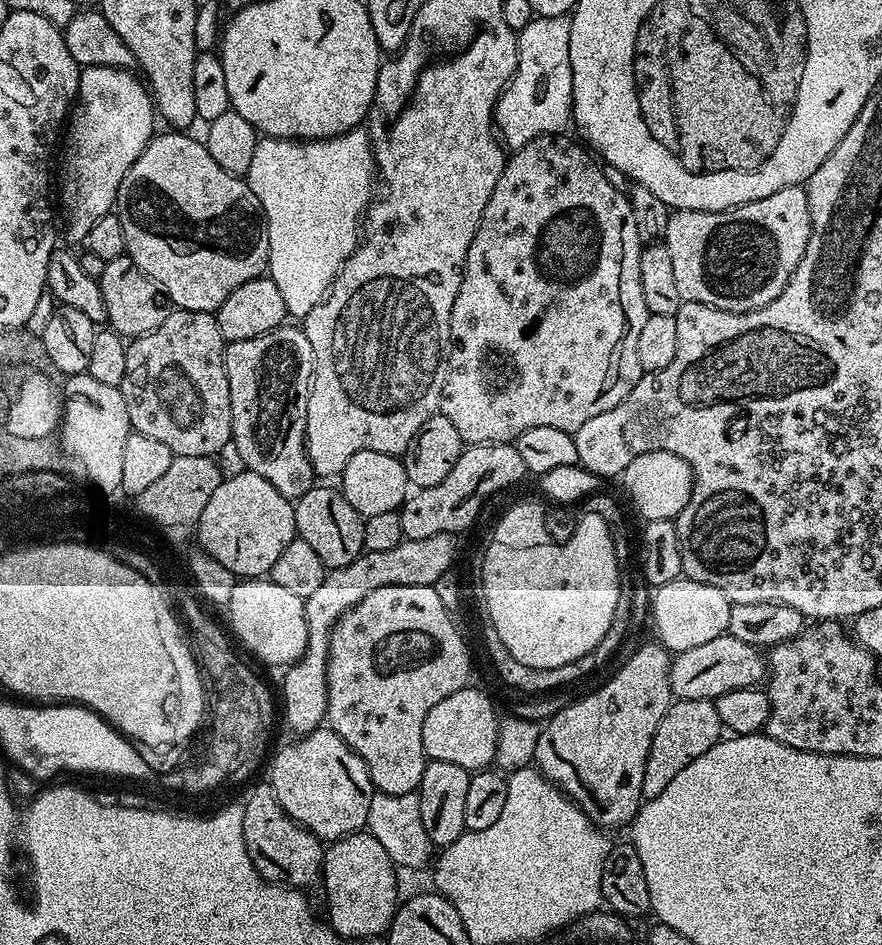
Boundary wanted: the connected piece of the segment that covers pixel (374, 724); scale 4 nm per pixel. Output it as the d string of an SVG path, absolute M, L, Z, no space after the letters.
M433 585L426 586L382 586L378 590L370 590L362 602L358 602L346 614L342 614L332 628L332 637L328 643L328 665L326 666L326 686L328 687L328 715L327 727L338 733L346 743L362 758L366 770L372 779L373 789L388 795L410 795L415 793L422 782L422 770L426 763L424 747L422 746L422 722L426 722L426 714L442 702L442 698L450 698L458 690L462 690L469 683L468 658L470 662L470 648L463 635L451 622L449 612L442 606L442 601L435 594Z

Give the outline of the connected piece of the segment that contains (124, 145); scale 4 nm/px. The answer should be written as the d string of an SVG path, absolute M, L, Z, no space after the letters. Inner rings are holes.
M90 66L80 69L80 91L76 93L74 111L66 124L66 135L62 140L64 165L60 168L60 200L76 208L72 212L73 224L68 228L68 236L72 240L79 241L88 233L90 226L98 222L98 218L113 211L118 186L122 178L126 178L126 170L134 166L134 162L140 157L142 150L146 150L148 141L154 135L152 129L154 105L151 95L147 87L143 83L138 84L132 74L129 69L110 66Z

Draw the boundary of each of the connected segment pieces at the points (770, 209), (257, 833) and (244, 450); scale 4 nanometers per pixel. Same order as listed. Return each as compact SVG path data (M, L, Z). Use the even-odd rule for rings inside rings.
M797 186L783 188L766 198L727 208L724 212L673 211L662 242L670 250L681 301L698 302L727 312L749 312L774 302L774 298L782 294L798 262L802 262L806 254L806 242L811 233L808 194L803 187Z
M263 783L242 804L242 838L246 842L246 854L250 854L250 862L254 862L264 879L290 888L307 889L307 884L321 879L325 845L312 831L290 818L286 810L282 810L271 783Z
M285 322L266 334L258 334L258 338L225 343L224 369L232 403L231 443L234 448L236 444L236 452L244 463L241 465L247 471L266 478L266 482L270 482L278 494L295 502L314 486L314 473L304 449L306 402L312 385L312 347L303 327L291 328L290 324Z

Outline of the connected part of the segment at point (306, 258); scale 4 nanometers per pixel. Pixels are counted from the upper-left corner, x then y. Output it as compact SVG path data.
M364 126L352 128L328 140L257 139L246 179L250 190L258 198L268 230L266 272L271 276L274 286L278 286L289 317L303 318L310 314L315 304L324 299L332 286L332 279L340 273L340 268L356 249L358 225L373 199L372 176L374 180L376 175L372 143Z

